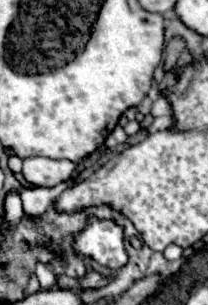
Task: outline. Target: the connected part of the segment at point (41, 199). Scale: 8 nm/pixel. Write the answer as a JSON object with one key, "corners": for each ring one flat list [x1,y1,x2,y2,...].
{"corners":[[69,178,68,180,54,186,54,188,24,188,22,192,22,206,26,216,36,222,40,220,40,216,46,212,46,208,50,206,50,202,66,190,76,184,78,178]]}

